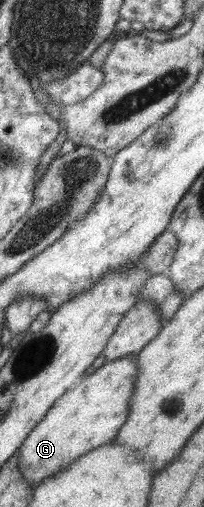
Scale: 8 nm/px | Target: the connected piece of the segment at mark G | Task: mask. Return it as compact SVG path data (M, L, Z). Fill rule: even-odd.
M136 354L106 360L92 374L83 376L74 388L66 390L63 396L52 403L18 449L18 470L26 482L35 486L40 480L69 466L76 458L114 438L128 415L132 387L138 371L136 361Z

